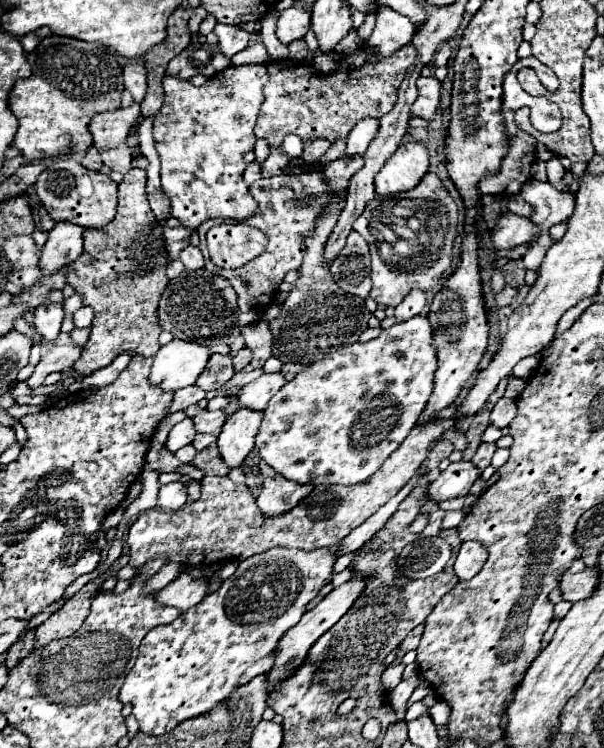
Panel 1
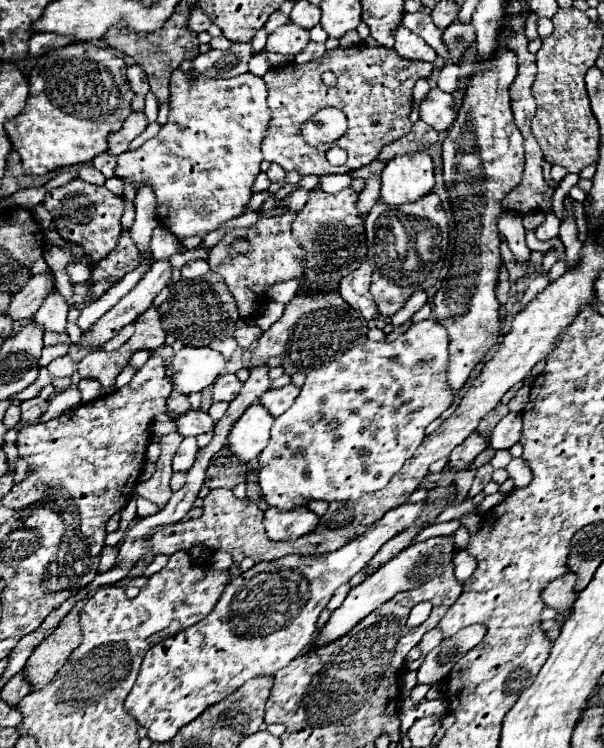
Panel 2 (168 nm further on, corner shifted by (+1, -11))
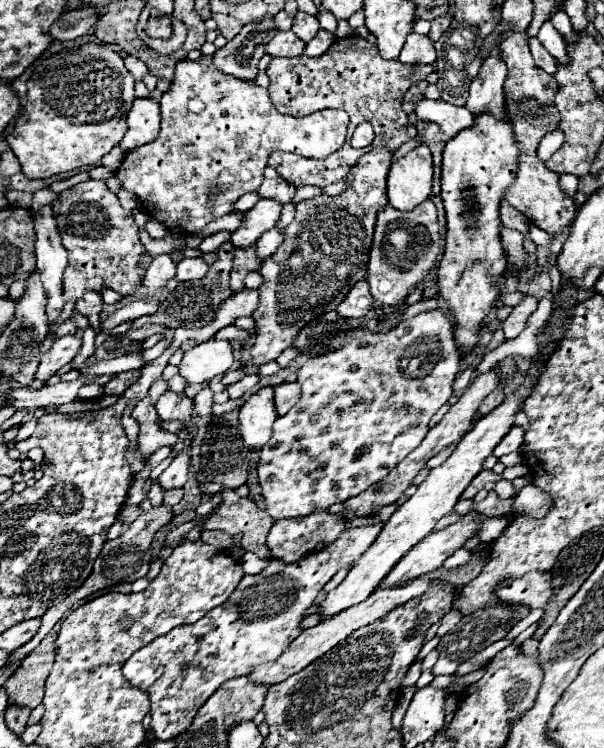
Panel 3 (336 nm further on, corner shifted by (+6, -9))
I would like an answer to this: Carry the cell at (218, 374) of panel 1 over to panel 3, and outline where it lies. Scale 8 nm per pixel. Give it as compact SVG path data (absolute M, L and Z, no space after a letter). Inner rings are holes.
M252 374L252 376L244 376L242 380L230 384L230 386L226 388L226 392L230 394L230 398L240 398L240 396L246 394L250 388L254 388L254 386L258 384L258 380L260 380L260 378L258 378L256 374Z

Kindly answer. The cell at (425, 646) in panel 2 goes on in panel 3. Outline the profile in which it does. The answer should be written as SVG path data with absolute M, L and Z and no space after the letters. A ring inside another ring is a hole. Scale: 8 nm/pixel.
M454 606L454 610L450 610L450 612L440 620L440 626L438 626L438 630L436 630L436 638L442 638L454 624L458 624L460 618L462 618L462 614L458 614L458 612L456 612L456 606Z

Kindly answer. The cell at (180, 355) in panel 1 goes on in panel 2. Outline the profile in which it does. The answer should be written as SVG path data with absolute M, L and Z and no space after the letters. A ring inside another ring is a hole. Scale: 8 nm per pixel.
M207 346L183 348L173 354L173 378L171 382L183 392L193 394L211 386L213 380L225 370L227 360L221 352Z

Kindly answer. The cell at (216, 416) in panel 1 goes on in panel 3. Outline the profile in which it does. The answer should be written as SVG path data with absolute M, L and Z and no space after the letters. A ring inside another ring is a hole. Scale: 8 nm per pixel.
M172 390L164 392L160 396L160 400L156 402L156 412L166 422L172 420L172 422L190 424L192 422L192 410L194 410L194 402L186 394L176 394Z

